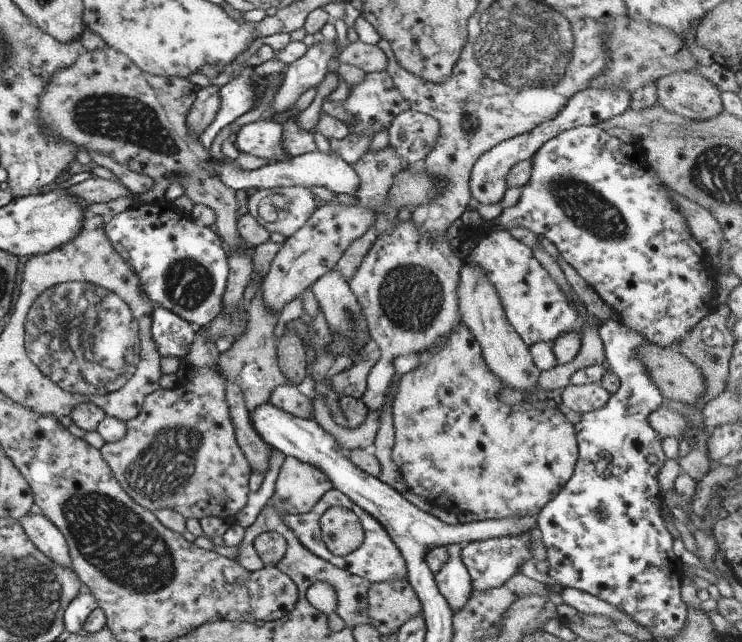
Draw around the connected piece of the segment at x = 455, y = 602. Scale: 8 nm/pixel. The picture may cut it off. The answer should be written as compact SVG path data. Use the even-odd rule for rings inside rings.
M459 544L446 546L447 560L439 568L439 572L433 575L439 594L445 598L451 612L457 612L465 606L471 594L470 576L461 560L459 560Z

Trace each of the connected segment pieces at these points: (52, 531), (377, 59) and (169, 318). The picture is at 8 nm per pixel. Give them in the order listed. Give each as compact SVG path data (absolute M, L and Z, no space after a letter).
M33 509L18 519L25 536L53 564L71 569L71 558L63 535L38 510Z
M359 39L347 44L336 59L339 63L360 68L364 73L384 71L388 61L379 46L363 43Z
M154 305L151 316L151 338L159 356L178 358L187 356L195 329L180 316Z

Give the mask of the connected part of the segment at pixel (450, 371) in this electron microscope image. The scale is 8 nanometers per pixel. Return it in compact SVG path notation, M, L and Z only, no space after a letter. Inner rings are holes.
M462 321L449 332L447 336L433 342L433 346L425 348L415 356L417 364L413 370L402 374L397 381L397 392L391 402L392 428L394 432L393 446L391 446L391 460L400 470L401 478L406 488L430 502L433 506L455 513L471 512L477 516L477 520L499 520L501 518L523 518L523 516L536 516L537 512L545 506L561 490L561 487L571 478L571 473L577 462L577 446L574 425L569 423L558 408L535 408L533 404L527 404L521 396L513 396L509 392L509 400L501 400L501 389L504 387L501 380L487 368L481 354L481 346L473 338L469 328Z

